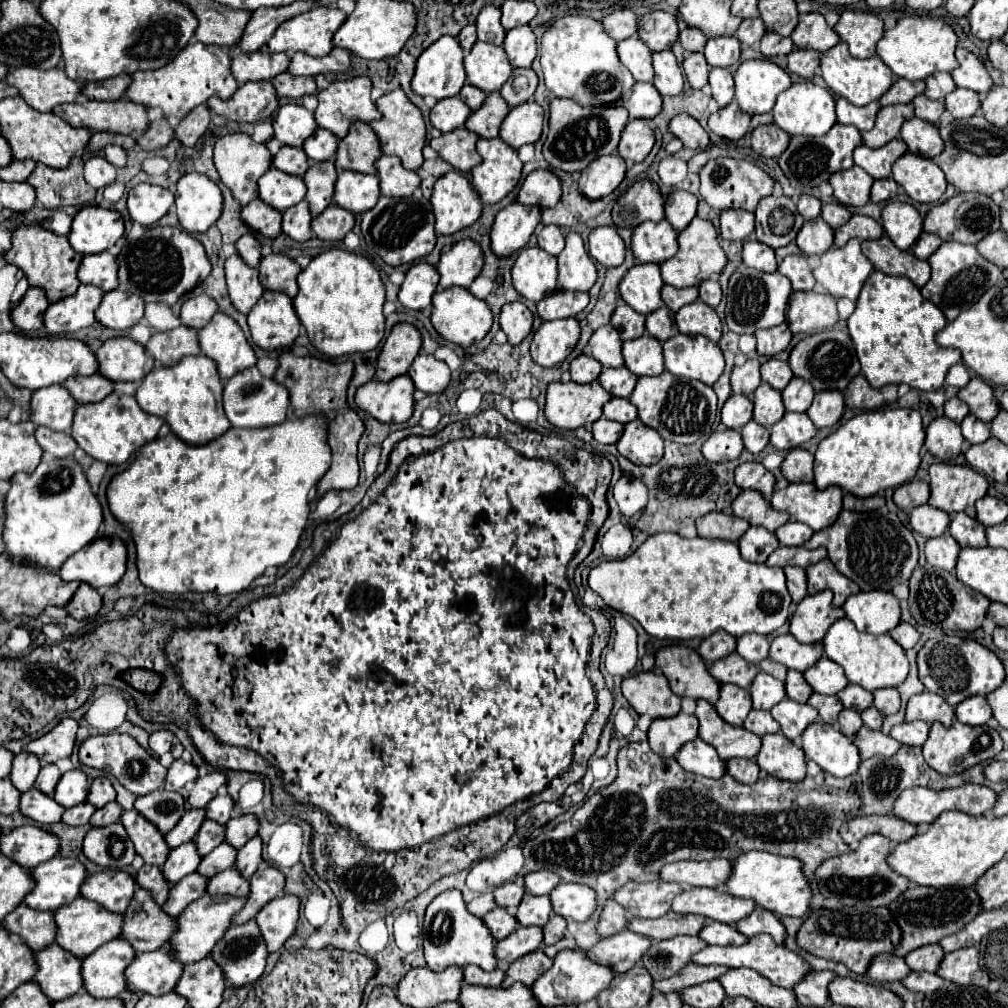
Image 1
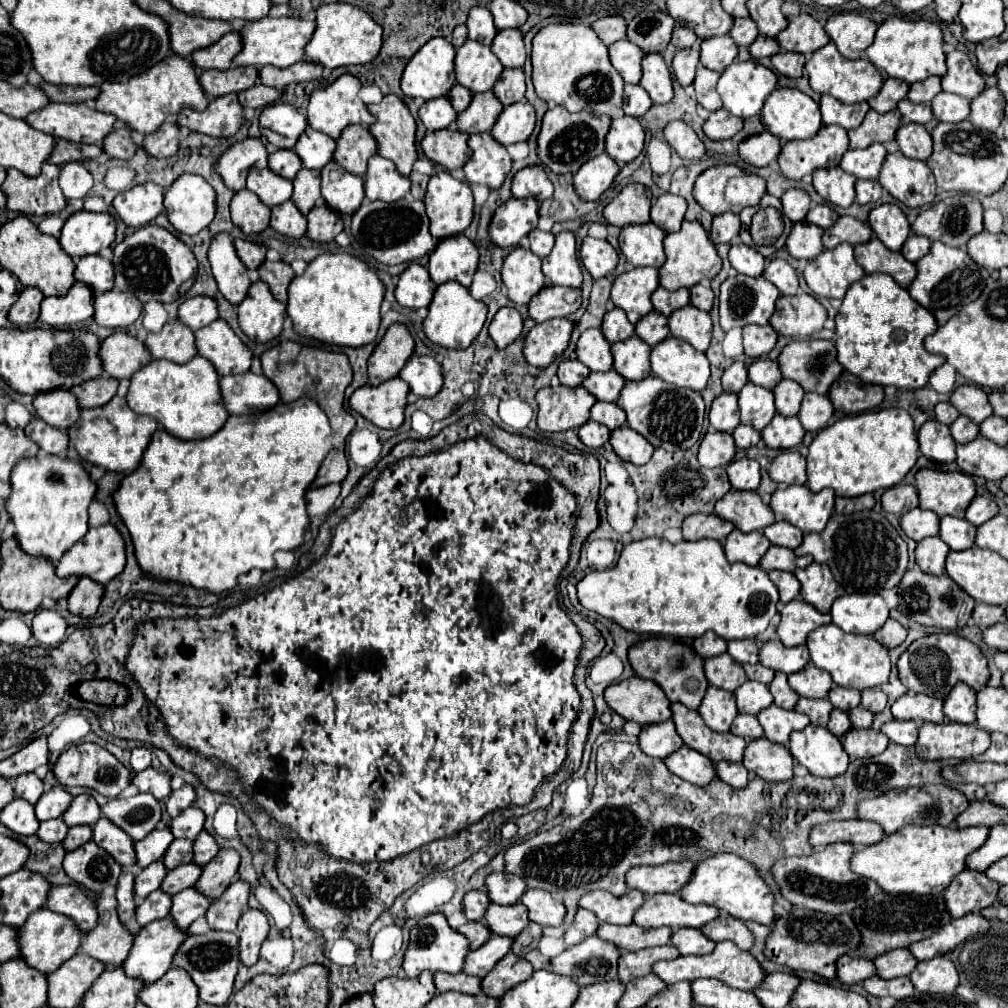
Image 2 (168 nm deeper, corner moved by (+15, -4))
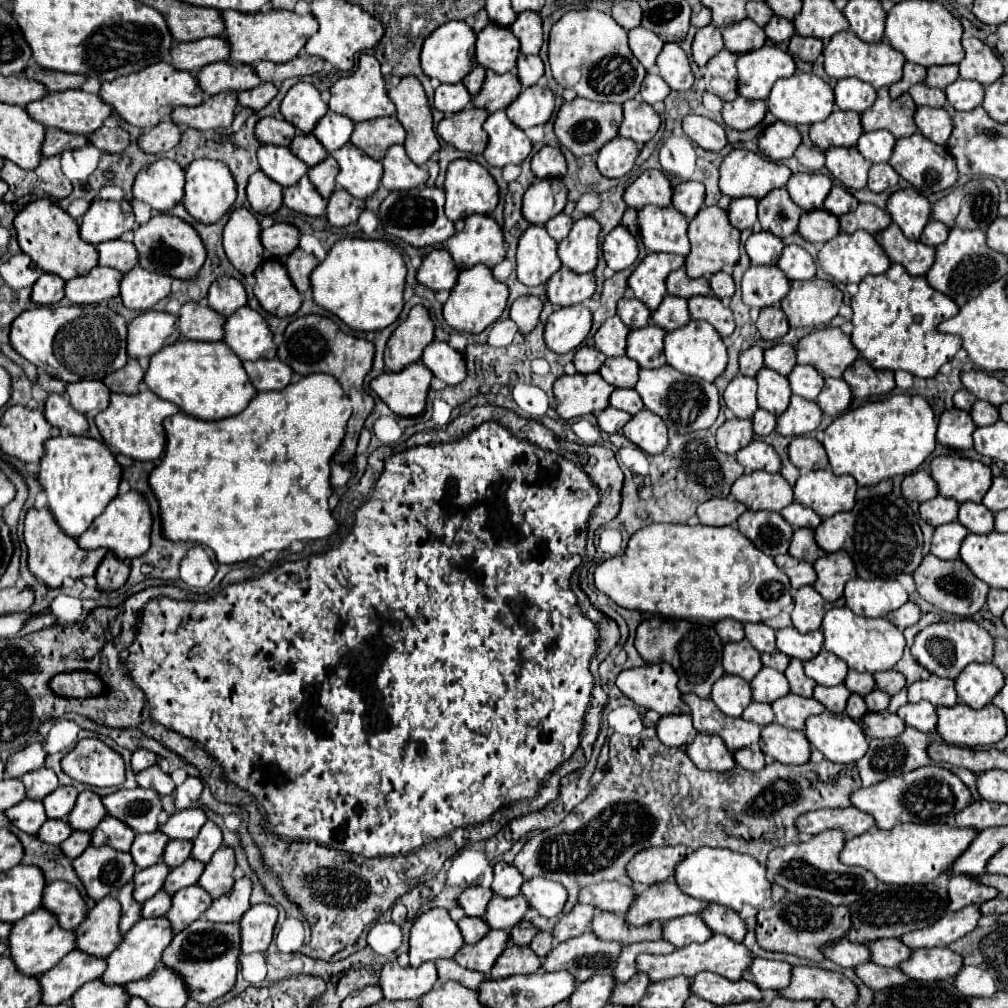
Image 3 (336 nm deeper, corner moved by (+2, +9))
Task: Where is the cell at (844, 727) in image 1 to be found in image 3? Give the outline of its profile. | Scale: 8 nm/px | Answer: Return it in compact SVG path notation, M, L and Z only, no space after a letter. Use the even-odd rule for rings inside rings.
M851 694L849 700L847 700L847 708L845 708L847 716L851 716L855 722L859 722L863 718L863 714L867 712L867 706L865 706L865 700L859 696L859 694Z

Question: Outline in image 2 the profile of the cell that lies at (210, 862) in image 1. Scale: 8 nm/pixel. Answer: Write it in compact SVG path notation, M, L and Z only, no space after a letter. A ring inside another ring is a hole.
M186 863L186 865L180 865L172 871L168 871L168 875L164 877L160 889L168 895L176 895L188 887L192 887L196 883L196 879L200 877L200 871L202 867L196 867L194 863Z

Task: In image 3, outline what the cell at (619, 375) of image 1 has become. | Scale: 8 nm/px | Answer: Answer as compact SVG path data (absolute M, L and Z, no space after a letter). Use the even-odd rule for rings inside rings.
M629 356L607 358L599 370L605 382L613 384L615 388L633 388L637 384L637 372L639 372L639 364L633 362Z

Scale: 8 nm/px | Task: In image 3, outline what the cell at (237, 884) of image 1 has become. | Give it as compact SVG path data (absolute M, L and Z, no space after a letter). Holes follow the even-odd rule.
M199 884L189 886L185 890L179 890L173 896L171 910L167 912L167 918L173 926L173 932L181 932L191 922L199 920L205 914L205 910L211 906L211 902L213 902L211 894L205 892Z

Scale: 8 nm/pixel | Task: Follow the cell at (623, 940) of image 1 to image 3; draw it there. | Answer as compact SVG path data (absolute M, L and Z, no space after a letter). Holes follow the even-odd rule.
M593 932L561 942L545 958L545 970L569 970L579 982L595 974L611 974L621 954L621 942L601 942Z

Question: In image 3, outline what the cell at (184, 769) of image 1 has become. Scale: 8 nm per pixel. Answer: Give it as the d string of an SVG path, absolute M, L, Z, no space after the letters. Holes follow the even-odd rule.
M157 764L155 766L149 766L145 770L141 770L137 774L137 782L139 786L143 788L153 788L157 790L161 796L167 796L167 794L173 794L175 792L175 782L171 780L171 776L167 772L163 772Z

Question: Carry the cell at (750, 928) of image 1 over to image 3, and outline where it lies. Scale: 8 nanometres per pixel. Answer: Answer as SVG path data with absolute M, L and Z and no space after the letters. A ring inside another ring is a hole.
M709 904L703 912L701 912L703 922L715 932L715 934L725 934L735 942L741 942L747 934L747 924L745 920L735 912L729 910L727 906L717 906L717 904Z

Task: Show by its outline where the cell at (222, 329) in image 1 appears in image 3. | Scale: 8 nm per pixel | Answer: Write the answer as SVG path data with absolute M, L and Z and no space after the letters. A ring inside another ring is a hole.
M243 306L235 310L223 326L223 342L241 358L241 360L261 360L273 358L273 340L271 332L259 312Z

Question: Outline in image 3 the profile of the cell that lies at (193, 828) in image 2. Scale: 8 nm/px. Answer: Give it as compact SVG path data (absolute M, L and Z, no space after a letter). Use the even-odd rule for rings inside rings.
M197 806L197 808L175 812L169 818L169 822L161 826L161 830L171 840L193 840L205 822L207 822L205 810L201 806Z

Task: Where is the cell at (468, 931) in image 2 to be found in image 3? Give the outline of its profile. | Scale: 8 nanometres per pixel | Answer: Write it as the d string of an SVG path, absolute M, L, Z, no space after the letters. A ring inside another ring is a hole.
M465 916L457 924L459 924L459 930L461 930L461 934L463 934L467 944L479 942L491 930L483 918L469 918L469 916Z

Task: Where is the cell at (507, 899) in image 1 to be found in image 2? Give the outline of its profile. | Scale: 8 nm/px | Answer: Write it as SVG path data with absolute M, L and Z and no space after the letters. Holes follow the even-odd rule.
M468 891L464 895L464 915L468 921L482 921L482 915L486 911L486 907L490 905L490 899L486 893L478 893L478 891Z

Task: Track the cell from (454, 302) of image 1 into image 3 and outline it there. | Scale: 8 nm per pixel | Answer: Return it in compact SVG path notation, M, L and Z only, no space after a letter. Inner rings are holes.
M477 264L459 274L457 284L451 288L449 300L443 304L443 318L451 328L459 332L469 332L469 334L483 332L487 326L499 320L507 304L507 296L509 296L507 286L493 278L491 268L487 268L485 264Z

